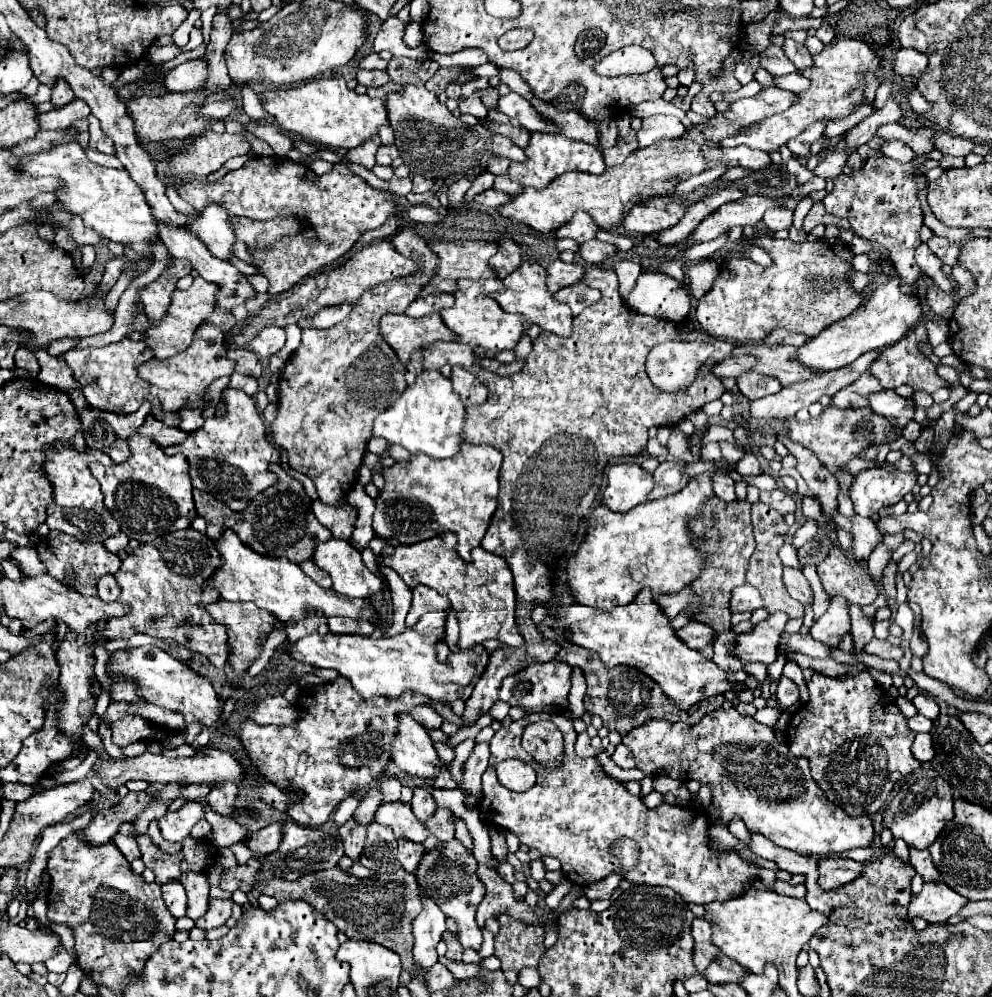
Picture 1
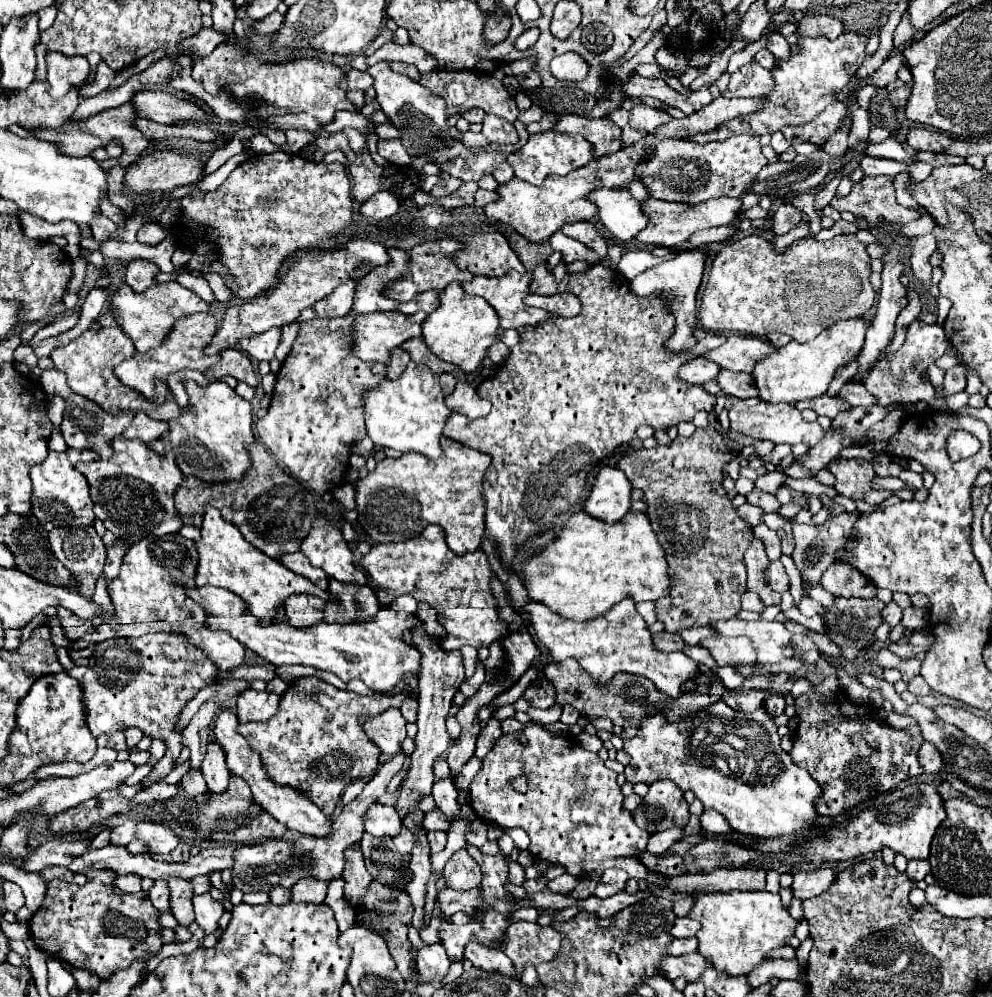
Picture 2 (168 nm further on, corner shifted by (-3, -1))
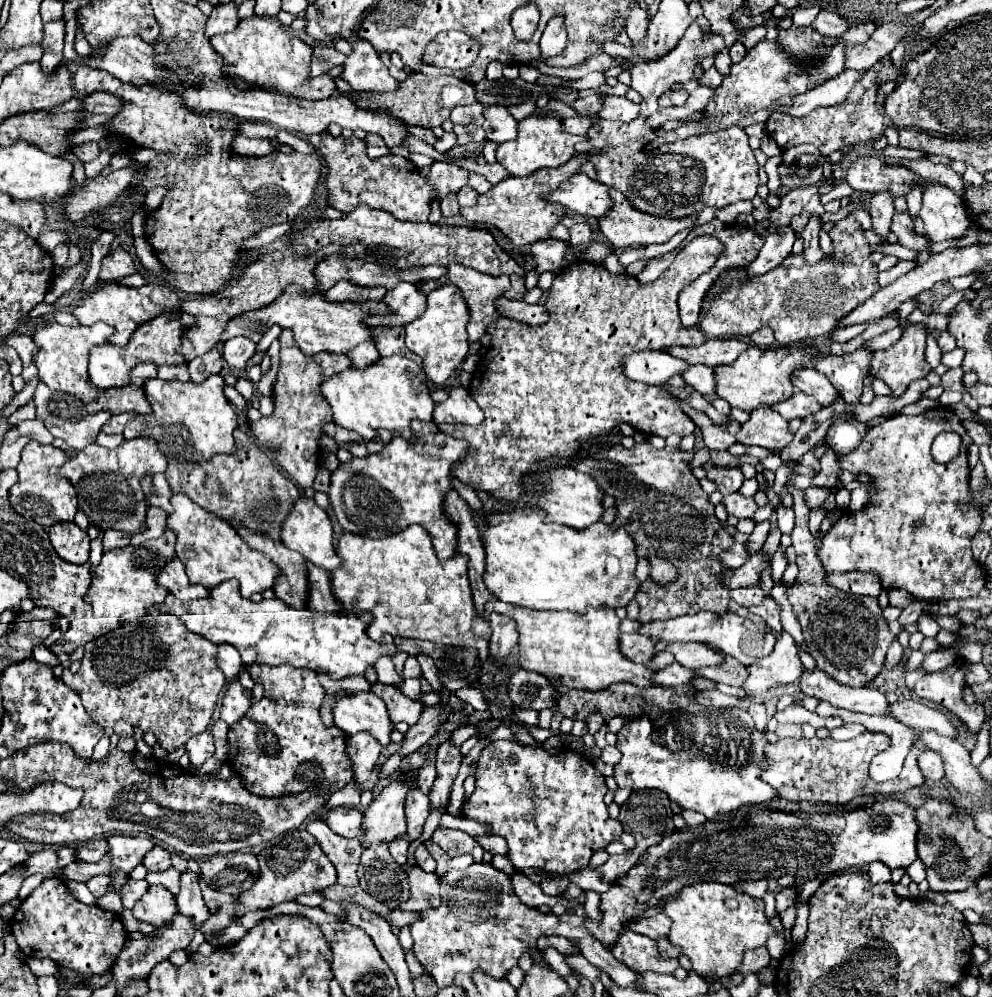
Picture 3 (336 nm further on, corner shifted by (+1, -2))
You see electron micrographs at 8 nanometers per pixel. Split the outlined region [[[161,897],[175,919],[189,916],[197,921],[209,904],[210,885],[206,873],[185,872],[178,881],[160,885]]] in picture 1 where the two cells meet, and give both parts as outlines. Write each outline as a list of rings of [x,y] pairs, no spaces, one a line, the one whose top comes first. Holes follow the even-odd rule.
[[[185,872],[178,877],[187,894],[187,913],[191,920],[197,921],[205,915],[209,904],[210,885],[206,873]]]
[[[179,881],[167,882],[160,885],[160,888],[161,897],[172,916],[175,919],[184,917],[187,913],[187,894],[182,884]]]

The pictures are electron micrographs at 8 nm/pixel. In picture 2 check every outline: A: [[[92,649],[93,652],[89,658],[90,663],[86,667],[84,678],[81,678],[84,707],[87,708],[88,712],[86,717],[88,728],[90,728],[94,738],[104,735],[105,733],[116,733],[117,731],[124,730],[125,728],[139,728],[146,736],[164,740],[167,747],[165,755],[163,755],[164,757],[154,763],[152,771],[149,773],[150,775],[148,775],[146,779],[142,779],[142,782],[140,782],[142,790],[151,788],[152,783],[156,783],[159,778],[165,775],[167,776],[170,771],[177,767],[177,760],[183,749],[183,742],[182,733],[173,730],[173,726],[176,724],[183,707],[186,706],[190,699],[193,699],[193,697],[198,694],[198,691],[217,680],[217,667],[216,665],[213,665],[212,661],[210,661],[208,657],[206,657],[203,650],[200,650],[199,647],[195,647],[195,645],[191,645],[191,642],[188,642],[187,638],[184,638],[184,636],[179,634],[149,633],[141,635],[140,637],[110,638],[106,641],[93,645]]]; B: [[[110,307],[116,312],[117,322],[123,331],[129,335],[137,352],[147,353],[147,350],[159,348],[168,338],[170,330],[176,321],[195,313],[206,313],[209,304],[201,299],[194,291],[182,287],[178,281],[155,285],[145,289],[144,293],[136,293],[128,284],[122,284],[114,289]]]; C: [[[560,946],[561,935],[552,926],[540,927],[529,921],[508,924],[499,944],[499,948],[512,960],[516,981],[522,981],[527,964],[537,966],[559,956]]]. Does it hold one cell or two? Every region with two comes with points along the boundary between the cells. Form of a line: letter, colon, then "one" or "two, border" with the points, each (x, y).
A: one
B: one
C: one

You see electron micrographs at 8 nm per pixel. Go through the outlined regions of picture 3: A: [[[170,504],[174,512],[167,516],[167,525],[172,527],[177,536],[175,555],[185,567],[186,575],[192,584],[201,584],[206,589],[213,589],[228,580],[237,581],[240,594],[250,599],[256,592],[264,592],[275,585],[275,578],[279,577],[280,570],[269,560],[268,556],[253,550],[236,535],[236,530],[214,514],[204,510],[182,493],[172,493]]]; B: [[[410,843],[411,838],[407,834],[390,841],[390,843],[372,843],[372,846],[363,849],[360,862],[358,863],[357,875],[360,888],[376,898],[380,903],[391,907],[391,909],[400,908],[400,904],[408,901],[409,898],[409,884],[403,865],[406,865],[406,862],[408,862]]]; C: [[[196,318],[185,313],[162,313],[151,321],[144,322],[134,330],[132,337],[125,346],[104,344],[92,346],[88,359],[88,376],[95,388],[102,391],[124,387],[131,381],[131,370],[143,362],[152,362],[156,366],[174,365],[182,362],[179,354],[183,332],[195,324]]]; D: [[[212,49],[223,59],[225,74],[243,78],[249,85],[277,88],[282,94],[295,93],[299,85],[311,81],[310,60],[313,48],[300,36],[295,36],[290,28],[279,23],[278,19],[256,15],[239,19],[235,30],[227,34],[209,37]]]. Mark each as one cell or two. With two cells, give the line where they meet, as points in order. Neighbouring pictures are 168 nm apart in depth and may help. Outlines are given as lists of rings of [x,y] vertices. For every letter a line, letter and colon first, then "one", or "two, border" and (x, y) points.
A: one
B: two, border (388, 843), (389, 854), (398, 864), (402, 865)
C: one
D: one

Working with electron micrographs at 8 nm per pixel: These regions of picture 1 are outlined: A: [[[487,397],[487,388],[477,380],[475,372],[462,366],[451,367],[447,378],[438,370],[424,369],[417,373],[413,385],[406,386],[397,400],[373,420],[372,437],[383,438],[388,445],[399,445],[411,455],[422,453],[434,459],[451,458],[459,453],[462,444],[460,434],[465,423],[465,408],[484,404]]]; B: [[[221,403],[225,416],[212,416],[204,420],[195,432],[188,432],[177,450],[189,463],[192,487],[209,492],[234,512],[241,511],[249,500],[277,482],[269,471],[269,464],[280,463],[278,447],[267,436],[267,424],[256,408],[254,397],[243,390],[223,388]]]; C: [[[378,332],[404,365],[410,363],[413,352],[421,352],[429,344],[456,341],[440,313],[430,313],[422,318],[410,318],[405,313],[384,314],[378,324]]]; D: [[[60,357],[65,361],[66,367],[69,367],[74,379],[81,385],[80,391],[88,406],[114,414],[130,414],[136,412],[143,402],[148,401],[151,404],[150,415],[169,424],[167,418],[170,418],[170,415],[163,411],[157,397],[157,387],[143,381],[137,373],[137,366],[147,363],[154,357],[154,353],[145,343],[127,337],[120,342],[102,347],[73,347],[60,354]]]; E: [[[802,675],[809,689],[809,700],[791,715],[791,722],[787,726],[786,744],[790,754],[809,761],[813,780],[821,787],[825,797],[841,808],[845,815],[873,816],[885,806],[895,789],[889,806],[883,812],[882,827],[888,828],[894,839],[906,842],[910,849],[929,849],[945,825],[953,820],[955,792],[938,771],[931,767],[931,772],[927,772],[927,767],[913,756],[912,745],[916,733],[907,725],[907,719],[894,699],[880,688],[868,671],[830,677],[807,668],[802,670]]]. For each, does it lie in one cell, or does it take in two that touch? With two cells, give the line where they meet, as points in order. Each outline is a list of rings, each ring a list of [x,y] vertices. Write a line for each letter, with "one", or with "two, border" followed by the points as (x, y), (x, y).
A: two, border (450, 377), (453, 390), (465, 407)
B: one
C: one
D: one
E: two, border (923, 766), (913, 770), (899, 781), (894, 788)

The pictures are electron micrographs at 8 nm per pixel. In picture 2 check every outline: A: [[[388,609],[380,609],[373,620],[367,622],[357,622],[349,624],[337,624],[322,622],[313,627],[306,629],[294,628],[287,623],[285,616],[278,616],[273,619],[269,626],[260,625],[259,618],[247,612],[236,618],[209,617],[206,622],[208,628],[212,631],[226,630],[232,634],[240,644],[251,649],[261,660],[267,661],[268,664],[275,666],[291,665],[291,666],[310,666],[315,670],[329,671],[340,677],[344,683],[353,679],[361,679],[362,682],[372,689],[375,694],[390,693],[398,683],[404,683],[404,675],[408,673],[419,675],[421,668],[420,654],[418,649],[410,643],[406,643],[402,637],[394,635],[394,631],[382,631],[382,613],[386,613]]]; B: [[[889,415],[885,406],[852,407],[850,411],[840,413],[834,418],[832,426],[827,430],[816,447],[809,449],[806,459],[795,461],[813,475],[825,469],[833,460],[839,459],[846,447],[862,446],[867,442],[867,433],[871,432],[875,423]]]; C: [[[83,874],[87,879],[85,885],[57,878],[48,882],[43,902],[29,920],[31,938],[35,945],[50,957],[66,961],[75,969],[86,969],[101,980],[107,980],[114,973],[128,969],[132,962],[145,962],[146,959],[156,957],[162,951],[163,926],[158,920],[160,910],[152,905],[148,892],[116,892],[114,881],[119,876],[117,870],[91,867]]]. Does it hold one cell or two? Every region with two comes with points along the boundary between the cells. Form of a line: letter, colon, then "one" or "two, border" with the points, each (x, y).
A: one
B: one
C: one

